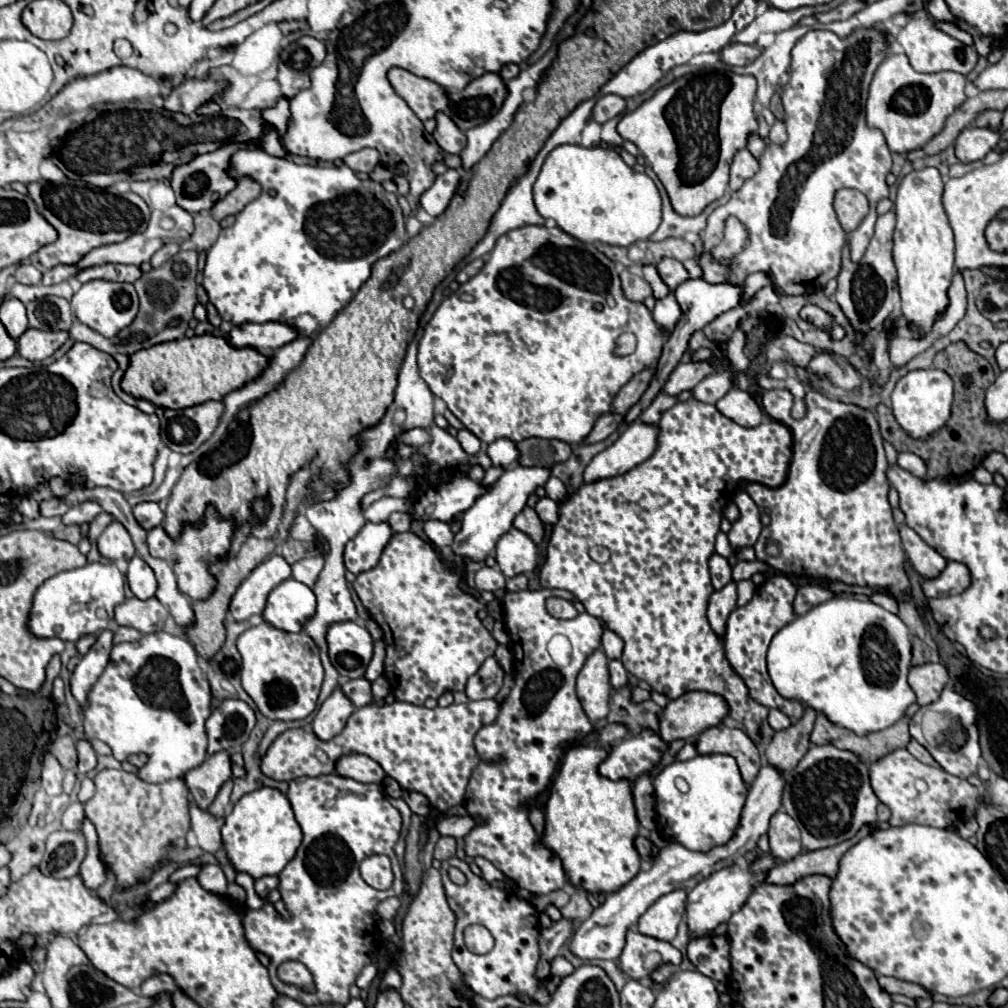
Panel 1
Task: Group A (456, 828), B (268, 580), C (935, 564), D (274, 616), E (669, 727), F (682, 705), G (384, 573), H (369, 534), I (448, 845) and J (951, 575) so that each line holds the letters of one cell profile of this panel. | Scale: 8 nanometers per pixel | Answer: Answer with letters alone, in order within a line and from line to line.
A
B
C
D
E F
G
H
I
J

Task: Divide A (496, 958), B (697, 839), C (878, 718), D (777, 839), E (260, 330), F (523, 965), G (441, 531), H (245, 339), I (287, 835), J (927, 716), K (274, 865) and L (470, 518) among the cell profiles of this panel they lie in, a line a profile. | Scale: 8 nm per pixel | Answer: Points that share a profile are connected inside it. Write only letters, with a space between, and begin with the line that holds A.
A F
B
C
D
E H
G
I K
J
L

